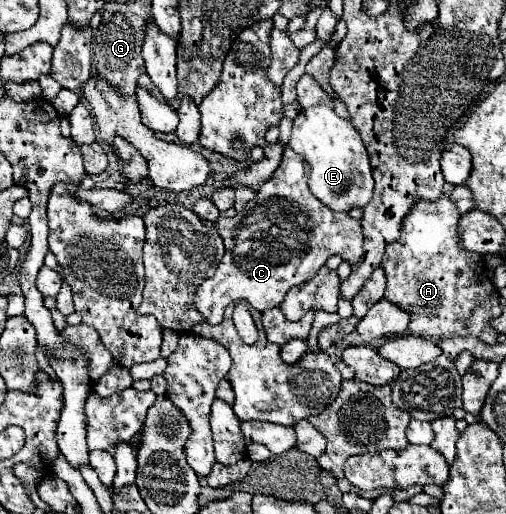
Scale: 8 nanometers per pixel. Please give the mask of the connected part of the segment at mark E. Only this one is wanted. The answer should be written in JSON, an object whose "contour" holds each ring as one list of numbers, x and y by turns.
{"contour":[[327,105,301,109,293,119,293,131,287,143,309,163,309,189,331,211,349,213,353,207,365,207,373,195,373,177,367,149,353,129,351,121,341,119]]}

